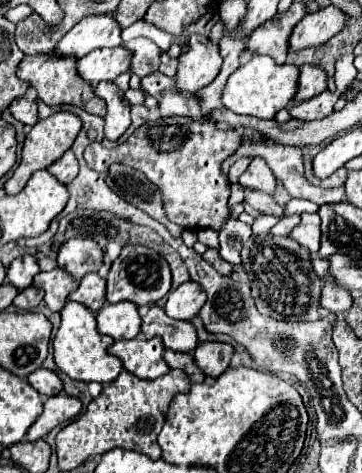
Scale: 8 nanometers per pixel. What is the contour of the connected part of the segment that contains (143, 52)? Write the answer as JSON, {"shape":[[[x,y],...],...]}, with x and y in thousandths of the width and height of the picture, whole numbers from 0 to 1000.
{"shape":[[[370,82],[354,91],[337,91],[337,99],[365,108],[359,150],[376,154],[381,163],[403,163],[436,146],[448,108],[414,82]]]}

